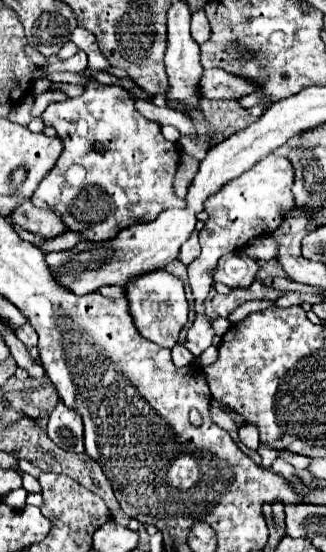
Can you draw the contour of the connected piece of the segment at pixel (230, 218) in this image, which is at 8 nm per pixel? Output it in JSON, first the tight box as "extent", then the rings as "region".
{"extent":[186,153,294,363],"region":[[[270,153],[264,159],[260,159],[252,169],[248,169],[244,175],[228,181],[220,191],[216,191],[212,197],[206,199],[204,211],[208,213],[208,221],[204,223],[204,227],[200,231],[202,253],[194,263],[188,265],[188,281],[190,281],[192,295],[194,295],[196,321],[188,329],[186,349],[194,355],[196,363],[200,359],[200,355],[212,345],[212,339],[216,335],[212,323],[206,321],[206,307],[204,307],[204,301],[208,299],[208,293],[214,283],[210,269],[216,267],[216,261],[222,255],[242,249],[248,241],[272,233],[282,223],[284,213],[294,207],[294,197],[290,191],[292,177],[294,177],[292,163],[286,157],[278,157],[278,155]]]}

